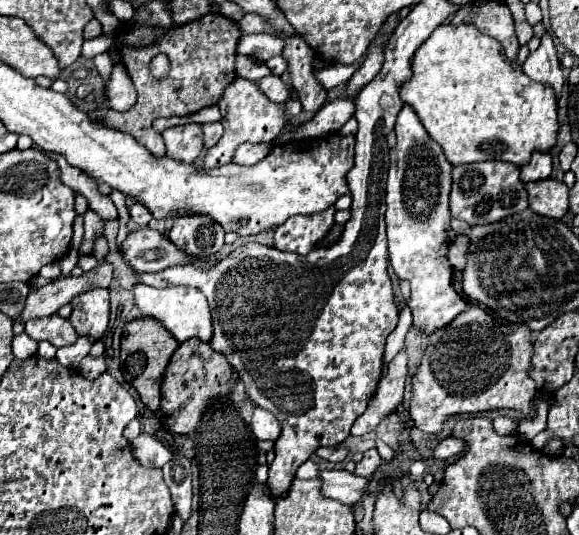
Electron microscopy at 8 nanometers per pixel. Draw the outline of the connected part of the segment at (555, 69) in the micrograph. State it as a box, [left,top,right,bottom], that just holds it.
[523,32,563,98]

